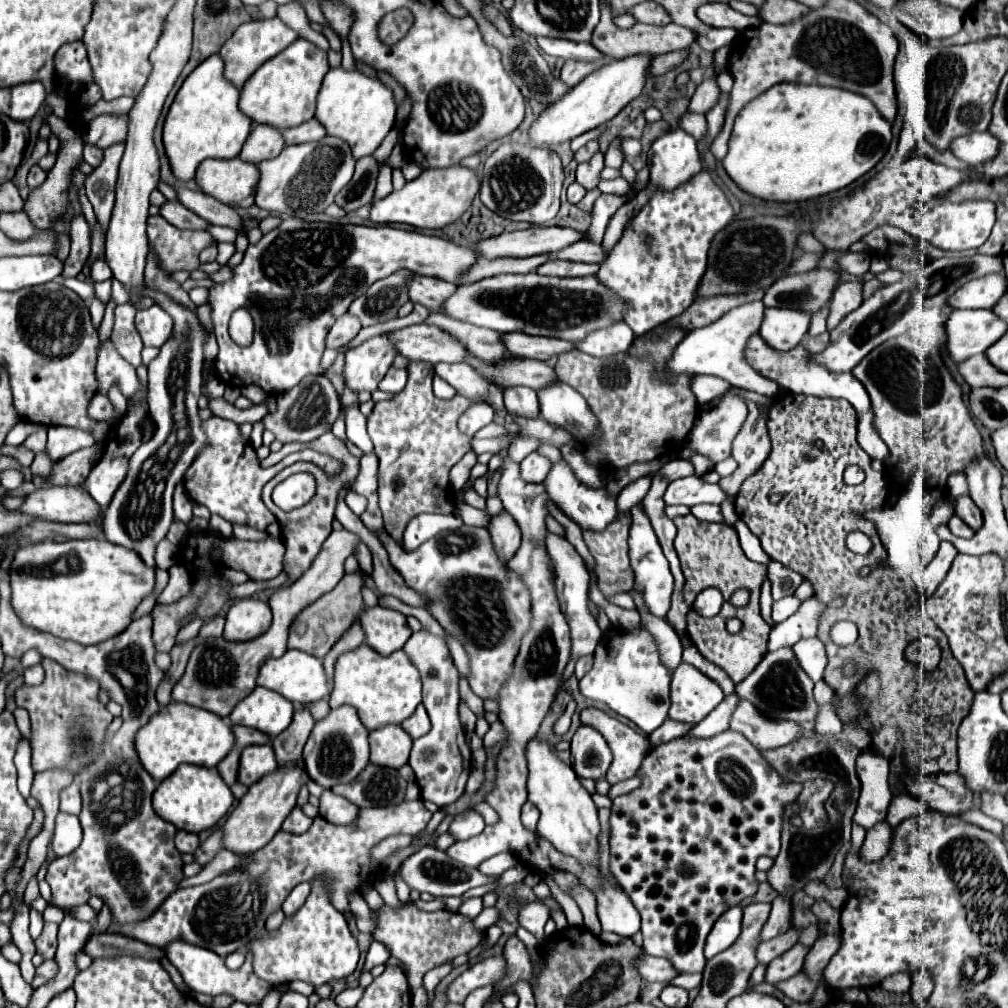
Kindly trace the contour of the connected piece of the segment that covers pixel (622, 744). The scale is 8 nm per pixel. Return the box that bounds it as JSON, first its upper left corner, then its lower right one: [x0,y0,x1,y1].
[580,708,650,784]

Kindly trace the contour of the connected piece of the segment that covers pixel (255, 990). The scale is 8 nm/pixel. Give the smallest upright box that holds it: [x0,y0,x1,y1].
[164,940,270,1002]

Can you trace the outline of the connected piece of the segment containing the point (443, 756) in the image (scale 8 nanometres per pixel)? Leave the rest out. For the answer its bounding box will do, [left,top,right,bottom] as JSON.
[404,630,470,808]

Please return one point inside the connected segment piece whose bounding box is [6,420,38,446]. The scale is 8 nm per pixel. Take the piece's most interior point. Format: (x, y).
(23, 429)

